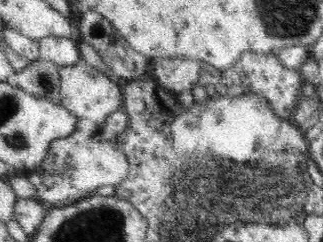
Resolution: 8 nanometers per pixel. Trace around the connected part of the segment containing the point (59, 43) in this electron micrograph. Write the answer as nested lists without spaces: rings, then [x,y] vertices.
[[[47,36],[47,38],[39,38],[37,41],[40,48],[40,56],[42,59],[49,60],[55,65],[76,66],[81,62],[79,58],[78,40],[73,38],[57,38],[55,36]]]

